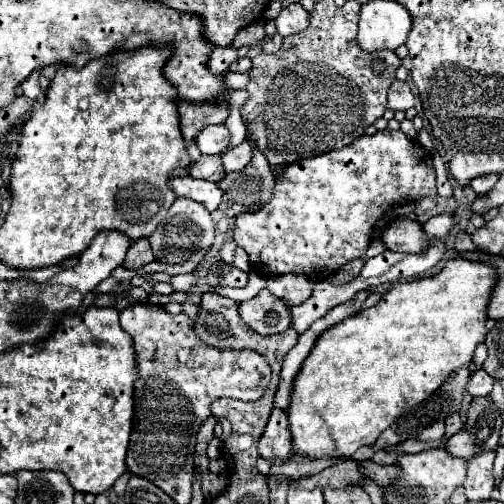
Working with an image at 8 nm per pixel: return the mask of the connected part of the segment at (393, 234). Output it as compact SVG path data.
M412 219L392 221L384 229L382 239L388 249L402 251L402 253L420 253L420 251L426 251L432 243L436 243L434 239L424 239L424 233L420 231L420 223Z

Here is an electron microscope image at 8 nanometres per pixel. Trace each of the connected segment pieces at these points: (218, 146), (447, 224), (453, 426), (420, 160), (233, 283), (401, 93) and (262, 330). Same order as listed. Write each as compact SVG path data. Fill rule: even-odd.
M208 125L200 135L196 137L196 145L204 155L216 155L228 149L230 145L230 133L224 125Z
M436 215L432 219L428 219L428 223L424 223L424 231L428 237L436 237L436 239L444 239L450 231L450 227L454 225L454 217L452 215Z
M452 413L450 417L446 417L446 433L444 433L444 437L450 439L462 425L464 425L464 423L462 423L462 417L460 417L458 413Z
M386 129L364 135L348 147L288 163L276 177L272 199L262 205L260 211L244 213L234 219L234 241L248 253L252 271L260 275L276 277L284 273L302 273L312 281L322 281L344 263L366 253L376 221L382 219L398 199L418 201L432 195L436 195L436 173L430 153L418 141L406 139L402 131Z
M218 263L218 267L222 269L222 279L218 281L220 285L228 285L228 287L244 287L248 281L248 273L236 269L234 265L226 265L226 263Z
M394 81L392 87L388 89L388 107L392 111L406 111L412 107L414 95L410 91L410 87L402 81Z
M262 289L256 297L238 303L238 313L260 335L276 335L290 327L290 311L286 303L272 295L268 289Z

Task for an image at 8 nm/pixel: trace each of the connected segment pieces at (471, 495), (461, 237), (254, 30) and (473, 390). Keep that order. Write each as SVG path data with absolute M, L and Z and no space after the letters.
M482 451L480 455L468 459L468 477L464 481L464 489L470 501L490 499L494 487L494 477L492 477L494 455L496 455L494 451Z
M460 231L460 233L456 235L454 247L456 247L456 251L474 251L474 249L476 249L476 245L472 243L472 239L470 239L470 235L468 235L466 231Z
M256 21L248 27L244 27L242 31L238 31L236 39L232 41L232 47L242 47L242 45L256 45L266 37L264 33L264 21Z
M478 369L472 373L468 385L466 385L466 391L472 395L472 397L484 397L484 395L490 395L492 391L492 377L484 371L484 369Z

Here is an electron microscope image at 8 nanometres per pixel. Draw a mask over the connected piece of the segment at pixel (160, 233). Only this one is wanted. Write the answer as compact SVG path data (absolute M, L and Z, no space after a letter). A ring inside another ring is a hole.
M178 197L168 209L164 223L156 227L156 231L150 235L148 241L150 241L150 249L154 251L156 261L166 263L166 265L178 265L178 263L186 263L196 251L208 249L214 243L214 231L216 231L214 221L200 203L186 197Z

